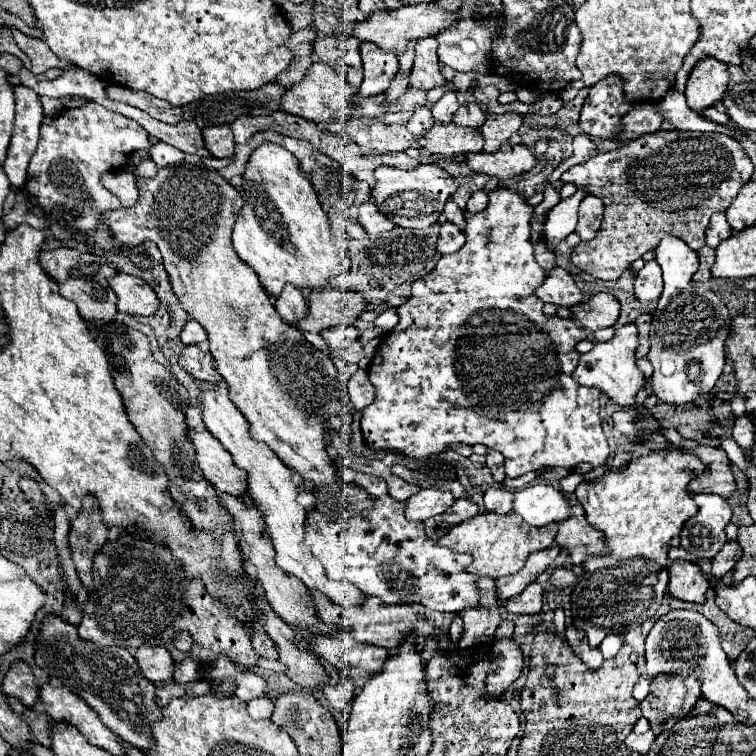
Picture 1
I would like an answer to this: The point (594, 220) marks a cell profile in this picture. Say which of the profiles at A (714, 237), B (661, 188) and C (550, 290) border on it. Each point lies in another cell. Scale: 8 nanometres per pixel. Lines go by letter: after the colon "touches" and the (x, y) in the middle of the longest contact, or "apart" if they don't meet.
A: apart
B: touches (602, 217)
C: apart

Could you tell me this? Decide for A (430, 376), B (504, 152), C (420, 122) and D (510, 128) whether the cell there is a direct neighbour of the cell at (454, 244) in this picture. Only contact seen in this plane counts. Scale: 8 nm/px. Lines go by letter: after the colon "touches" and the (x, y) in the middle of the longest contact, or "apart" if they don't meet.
A: touches (457, 249)
B: apart
C: apart
D: apart

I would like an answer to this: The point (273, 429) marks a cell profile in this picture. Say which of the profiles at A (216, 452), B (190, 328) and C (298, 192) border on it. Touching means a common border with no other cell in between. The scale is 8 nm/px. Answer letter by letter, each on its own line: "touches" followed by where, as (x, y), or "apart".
A: apart
B: touches (202, 327)
C: touches (236, 252)

